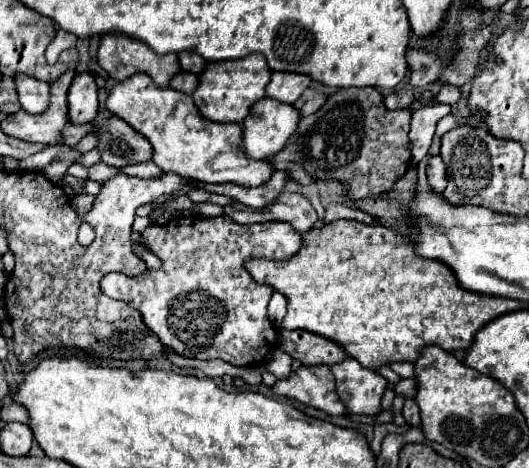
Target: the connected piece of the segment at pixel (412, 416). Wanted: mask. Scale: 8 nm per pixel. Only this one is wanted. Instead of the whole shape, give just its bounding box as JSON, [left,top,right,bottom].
[402,399,420,427]

